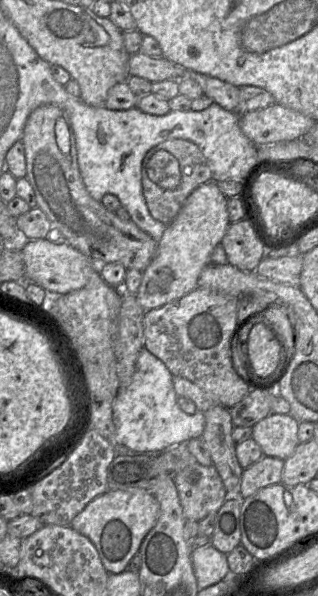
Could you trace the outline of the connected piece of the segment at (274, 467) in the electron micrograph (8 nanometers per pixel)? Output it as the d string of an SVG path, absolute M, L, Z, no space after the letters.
M263 456L256 463L244 468L240 481L242 497L245 499L266 486L282 483L283 468L284 460L270 456Z

